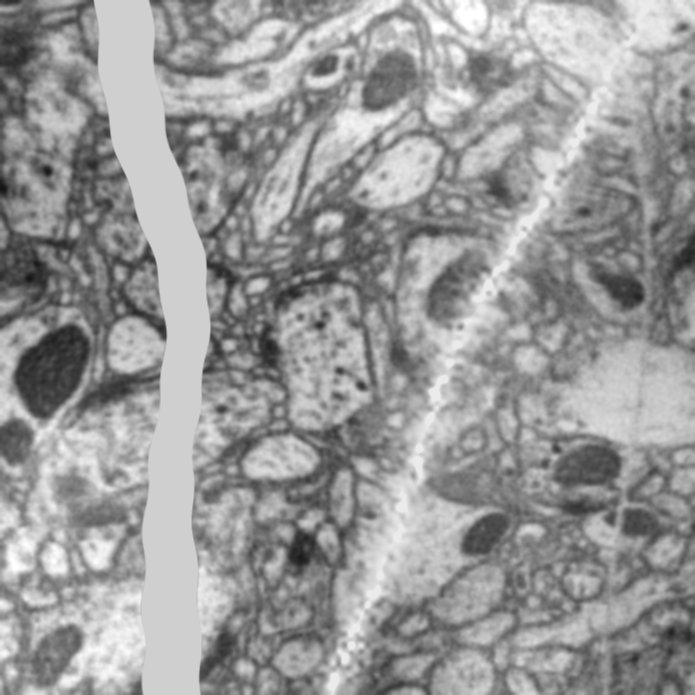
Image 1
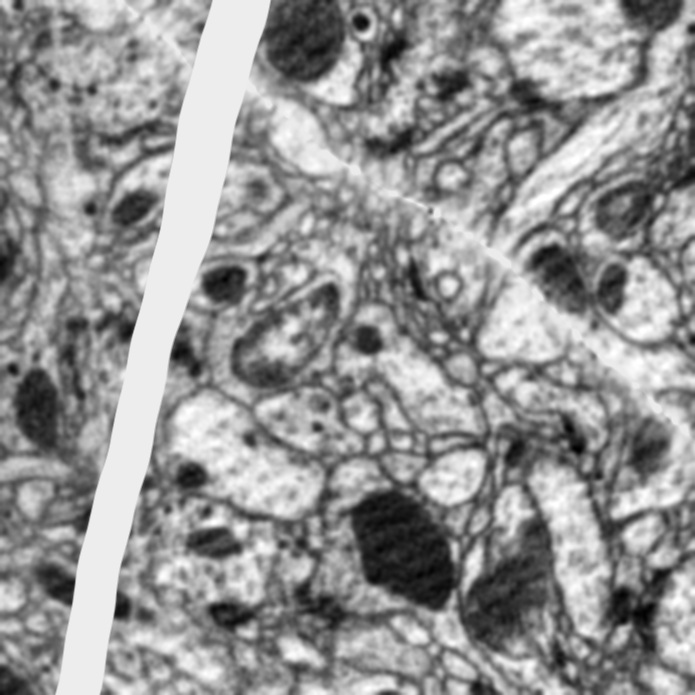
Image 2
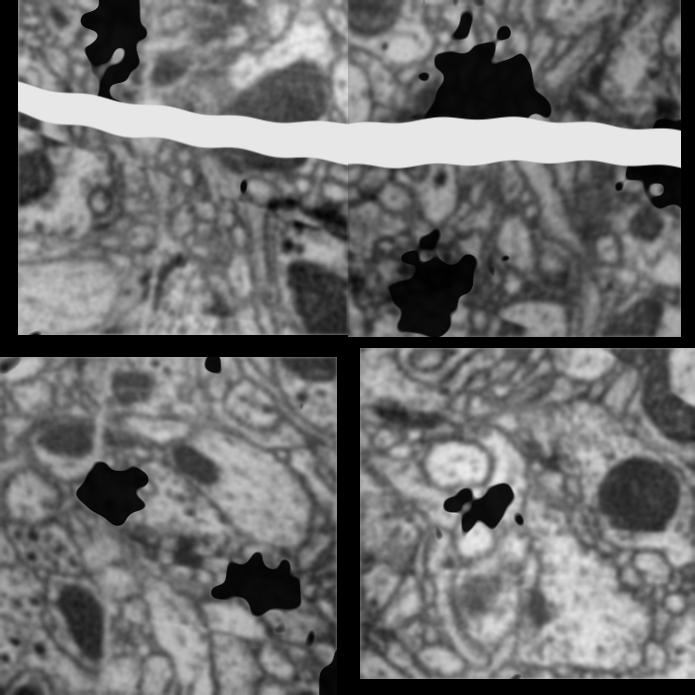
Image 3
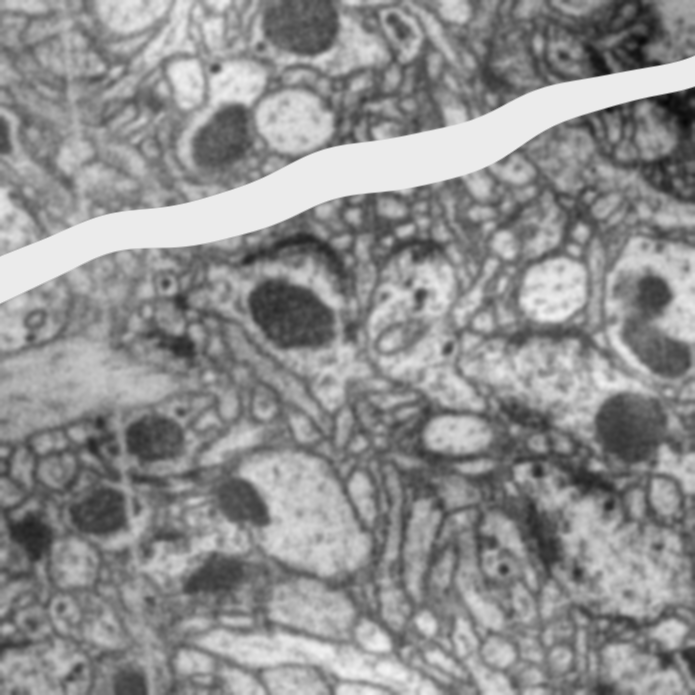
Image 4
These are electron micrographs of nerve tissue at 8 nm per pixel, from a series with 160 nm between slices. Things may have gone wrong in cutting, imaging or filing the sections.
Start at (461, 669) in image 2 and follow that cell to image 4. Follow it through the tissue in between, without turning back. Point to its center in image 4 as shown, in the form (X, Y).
(503, 654)

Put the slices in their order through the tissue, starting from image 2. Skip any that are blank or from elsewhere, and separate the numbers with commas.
2, 3, 4, 1

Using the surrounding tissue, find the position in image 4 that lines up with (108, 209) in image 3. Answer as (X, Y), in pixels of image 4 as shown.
(41, 292)

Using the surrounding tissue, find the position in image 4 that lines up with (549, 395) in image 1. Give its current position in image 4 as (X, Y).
(196, 367)

